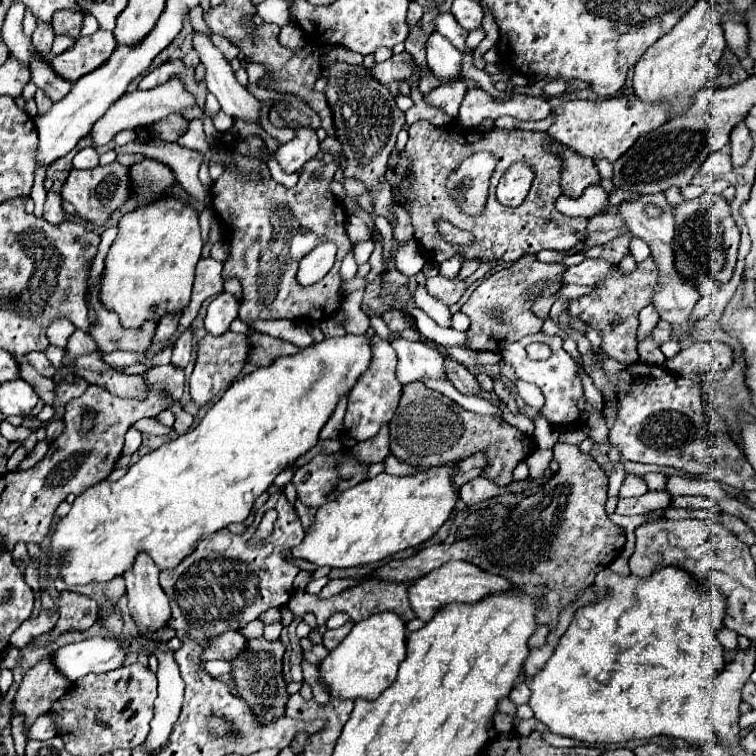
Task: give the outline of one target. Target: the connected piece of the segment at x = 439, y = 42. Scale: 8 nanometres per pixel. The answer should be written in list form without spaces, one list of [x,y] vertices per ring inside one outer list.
[[[433,31],[427,41],[427,63],[439,81],[447,83],[447,81],[457,81],[463,77],[463,69],[461,69],[463,53],[457,51],[437,31]]]

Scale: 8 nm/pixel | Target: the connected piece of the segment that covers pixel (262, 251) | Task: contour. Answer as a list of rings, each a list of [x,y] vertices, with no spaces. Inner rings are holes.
[[[227,147],[227,151],[231,153],[231,159],[235,159],[235,167],[243,167],[245,171],[249,171],[251,167],[255,169],[255,183],[247,183],[243,179],[235,179],[235,175],[231,175],[231,171],[225,171],[211,187],[211,203],[215,209],[215,215],[222,218],[222,222],[226,226],[229,233],[229,257],[223,261],[223,279],[239,279],[243,285],[243,301],[241,301],[241,309],[239,309],[239,319],[245,323],[251,323],[253,319],[309,319],[309,321],[323,321],[329,315],[333,315],[339,307],[341,307],[341,277],[339,277],[339,265],[341,259],[345,257],[345,253],[351,247],[351,241],[345,233],[345,209],[343,203],[337,201],[337,197],[331,193],[329,183],[333,181],[333,175],[337,171],[337,163],[329,163],[325,165],[321,159],[311,159],[303,165],[303,171],[299,175],[299,183],[291,189],[275,183],[271,179],[271,173],[267,169],[267,165],[259,159],[253,157],[245,157],[239,155],[235,151],[235,147]],[[323,169],[323,177],[321,179],[313,179],[311,173]],[[315,205],[331,205],[331,211],[317,211]],[[325,241],[333,241],[337,245],[337,259],[335,265],[331,269],[331,273],[327,273],[319,283],[303,287],[295,281],[297,275],[297,267],[299,261],[317,245],[325,243]]]

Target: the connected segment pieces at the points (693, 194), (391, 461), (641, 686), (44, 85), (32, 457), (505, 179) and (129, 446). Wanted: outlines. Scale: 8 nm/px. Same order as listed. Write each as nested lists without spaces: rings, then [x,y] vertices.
[[[689,184],[685,187],[680,188],[682,195],[684,196],[683,201],[693,201],[697,197],[701,197],[703,193],[707,192],[707,189],[703,186]]]
[[[389,455],[385,459],[385,471],[387,473],[393,473],[393,475],[413,475],[413,473],[419,473],[421,469],[415,469],[415,467],[411,467],[411,465],[395,459],[393,455]]]
[[[663,567],[649,579],[619,577],[611,569],[603,569],[595,579],[599,601],[575,613],[555,653],[529,683],[529,707],[535,719],[551,733],[589,745],[625,743],[657,735],[683,739],[695,749],[715,743],[715,731],[707,721],[705,693],[713,677],[725,667],[725,649],[715,637],[715,631],[723,627],[725,609],[721,595],[699,593],[691,581],[685,571],[675,567]]]
[[[29,45],[29,55],[31,55],[31,75],[33,75],[33,83],[43,89],[51,101],[59,101],[67,95],[67,91],[71,91],[71,83],[65,81],[63,77],[59,77],[49,59],[39,59],[39,55],[35,55],[35,45]]]
[[[39,441],[39,443],[33,447],[33,451],[31,451],[31,453],[27,453],[27,457],[19,463],[17,471],[27,471],[27,469],[31,469],[35,463],[39,463],[39,461],[45,457],[47,447],[49,447],[49,443],[47,443],[47,441]]]
[[[523,161],[513,163],[497,185],[499,203],[503,203],[507,207],[519,207],[523,203],[523,199],[527,197],[527,191],[531,189],[533,175],[535,173],[531,171],[531,167],[527,163],[523,163]]]
[[[130,427],[130,429],[125,434],[125,443],[122,455],[132,455],[138,450],[142,443],[141,432],[132,428],[133,427]]]

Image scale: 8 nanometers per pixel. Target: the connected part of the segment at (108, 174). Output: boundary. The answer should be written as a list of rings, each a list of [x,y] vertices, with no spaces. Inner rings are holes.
[[[113,161],[111,165],[97,165],[93,169],[71,169],[65,185],[61,187],[61,199],[75,205],[77,215],[93,225],[103,225],[109,215],[129,197],[129,167]]]

